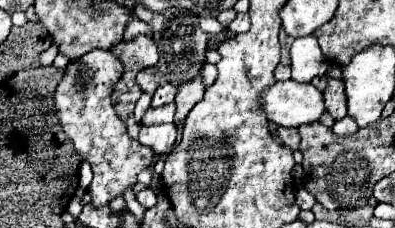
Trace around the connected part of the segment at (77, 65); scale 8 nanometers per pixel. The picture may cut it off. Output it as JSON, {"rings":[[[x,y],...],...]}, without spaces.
{"rings":[[[92,49],[84,57],[70,61],[64,77],[54,93],[54,107],[62,131],[70,137],[76,153],[90,163],[94,179],[88,187],[94,207],[104,207],[116,197],[124,197],[126,189],[136,185],[138,173],[150,167],[154,151],[140,145],[126,133],[124,123],[116,115],[110,95],[122,75],[120,61],[104,49]]]}

